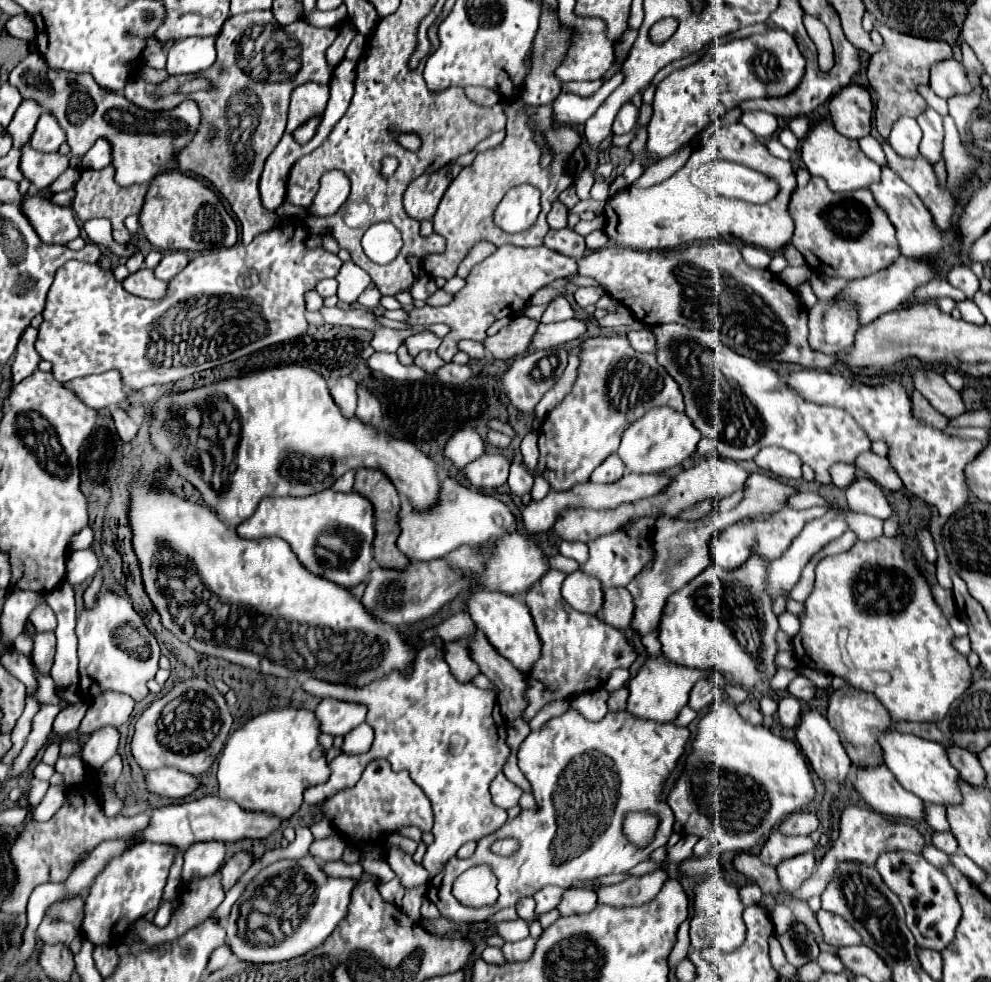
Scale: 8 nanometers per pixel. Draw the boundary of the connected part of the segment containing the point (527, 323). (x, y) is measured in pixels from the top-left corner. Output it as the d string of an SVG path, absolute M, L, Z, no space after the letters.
M515 316L495 336L487 336L483 340L483 344L499 360L527 354L537 326L539 326L539 322L529 316Z

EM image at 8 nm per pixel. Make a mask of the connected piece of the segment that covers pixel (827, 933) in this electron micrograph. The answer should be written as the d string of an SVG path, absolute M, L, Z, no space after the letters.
M819 910L817 920L819 920L819 926L823 930L823 940L827 944L831 944L835 948L861 944L861 936L841 916L835 916L831 912Z

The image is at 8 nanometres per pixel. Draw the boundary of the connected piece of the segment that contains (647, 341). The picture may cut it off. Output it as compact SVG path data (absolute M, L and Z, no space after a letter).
M641 330L641 332L629 332L627 334L631 346L637 350L637 352L657 352L657 344L655 344L655 336L653 332L649 330Z

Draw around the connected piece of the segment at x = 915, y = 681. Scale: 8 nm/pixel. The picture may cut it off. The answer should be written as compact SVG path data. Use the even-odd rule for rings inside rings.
M881 536L875 544L855 542L849 552L821 560L815 572L815 590L799 614L803 650L795 650L795 658L805 666L845 678L853 688L875 694L889 710L893 724L943 720L951 704L971 686L971 666L953 648L955 634L933 602L927 580L911 562L903 560L903 540Z

